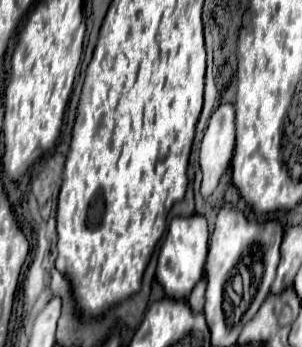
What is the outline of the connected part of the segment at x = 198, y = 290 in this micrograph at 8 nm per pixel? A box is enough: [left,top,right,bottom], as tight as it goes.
[188,278,206,314]

